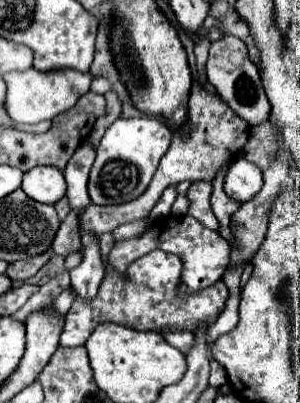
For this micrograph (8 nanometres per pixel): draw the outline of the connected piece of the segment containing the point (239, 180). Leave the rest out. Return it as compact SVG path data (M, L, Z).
M236 157L232 161L232 165L228 167L228 173L224 179L224 191L234 201L244 203L262 189L262 183L264 183L262 171L254 163L250 163L242 157Z

